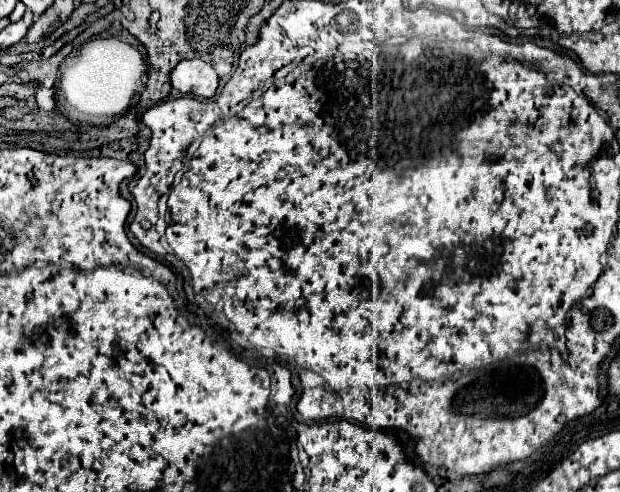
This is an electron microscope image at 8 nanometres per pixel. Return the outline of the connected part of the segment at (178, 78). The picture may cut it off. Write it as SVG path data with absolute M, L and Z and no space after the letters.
M183 60L171 72L171 84L181 94L211 98L219 86L217 72L203 60Z

